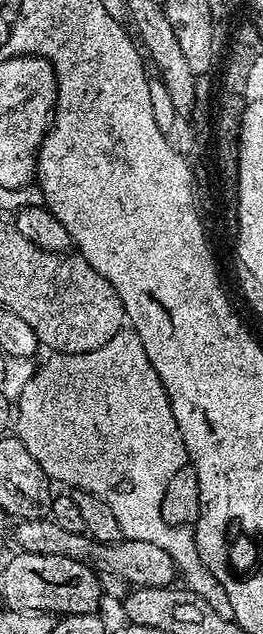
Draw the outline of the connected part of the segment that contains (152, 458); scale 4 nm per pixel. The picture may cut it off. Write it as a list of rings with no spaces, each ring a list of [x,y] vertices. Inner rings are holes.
[[[123,330],[113,336],[104,346],[100,346],[91,352],[76,354],[75,356],[54,354],[49,358],[51,360],[23,386],[22,393],[18,396],[18,429],[16,429],[16,435],[19,440],[24,442],[24,446],[28,446],[28,454],[32,454],[32,458],[36,458],[36,462],[40,462],[40,466],[46,471],[51,481],[58,483],[59,480],[62,484],[70,484],[71,489],[82,489],[103,499],[108,504],[109,509],[113,511],[125,539],[135,540],[136,542],[152,542],[154,545],[160,546],[160,550],[166,551],[168,558],[172,558],[177,575],[185,587],[189,588],[191,592],[195,592],[200,598],[204,598],[204,602],[208,602],[208,606],[212,606],[212,610],[216,610],[216,614],[232,617],[232,602],[228,602],[228,594],[224,594],[224,586],[220,586],[220,582],[216,582],[216,578],[212,578],[210,571],[203,566],[198,547],[194,541],[193,531],[190,528],[177,528],[168,522],[164,522],[164,514],[162,513],[164,489],[167,488],[172,474],[176,474],[176,470],[187,467],[188,457],[184,442],[180,438],[180,430],[176,426],[176,418],[172,414],[172,406],[168,402],[168,394],[164,390],[156,370],[152,370],[152,362],[148,362],[148,354],[144,354],[144,346],[138,335],[132,330]]]

